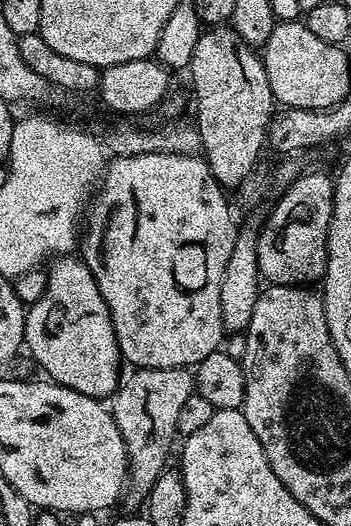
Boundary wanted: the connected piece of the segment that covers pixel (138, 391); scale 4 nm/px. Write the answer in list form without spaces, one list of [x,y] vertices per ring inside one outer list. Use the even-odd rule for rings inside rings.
[[[139,368],[131,371],[131,376],[121,381],[120,387],[112,397],[114,421],[126,443],[128,454],[128,491],[124,496],[127,509],[143,503],[147,494],[156,486],[156,478],[167,471],[166,459],[174,436],[179,435],[180,409],[184,402],[195,395],[194,374],[190,368]]]

